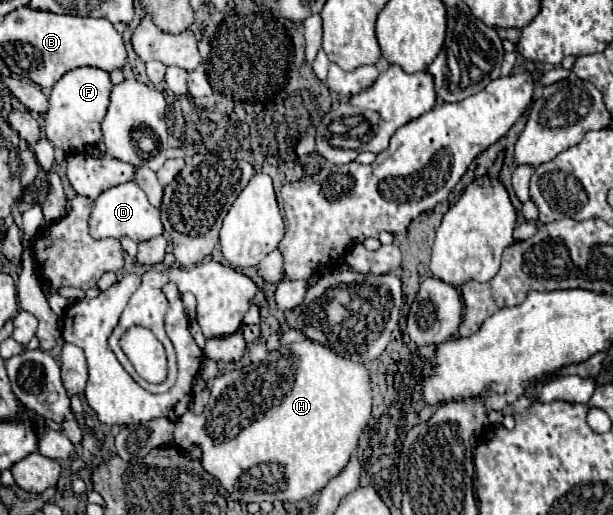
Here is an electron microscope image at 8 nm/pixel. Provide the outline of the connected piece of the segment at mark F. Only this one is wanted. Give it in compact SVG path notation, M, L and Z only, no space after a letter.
M83 66L63 74L51 90L49 112L45 114L47 140L65 154L83 152L101 140L101 118L109 106L111 78L105 70L95 66Z

